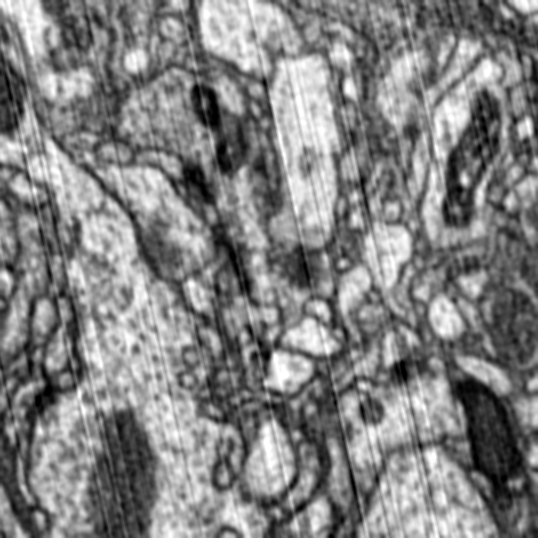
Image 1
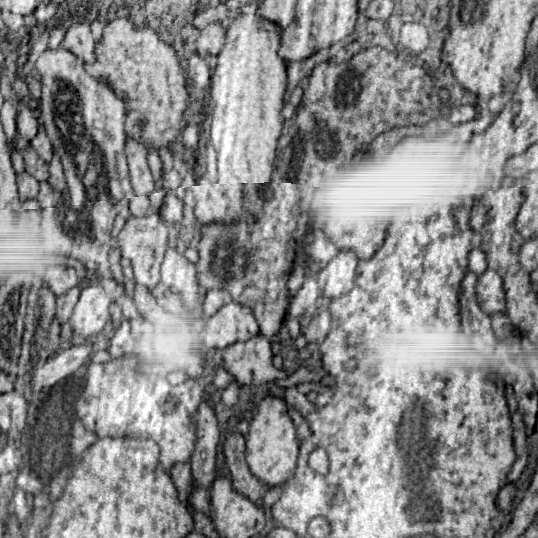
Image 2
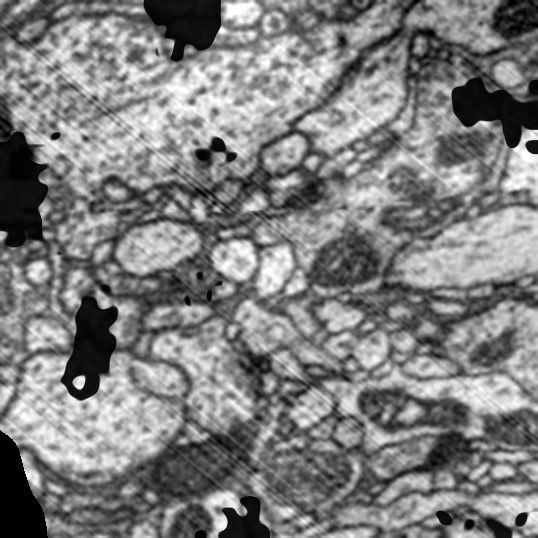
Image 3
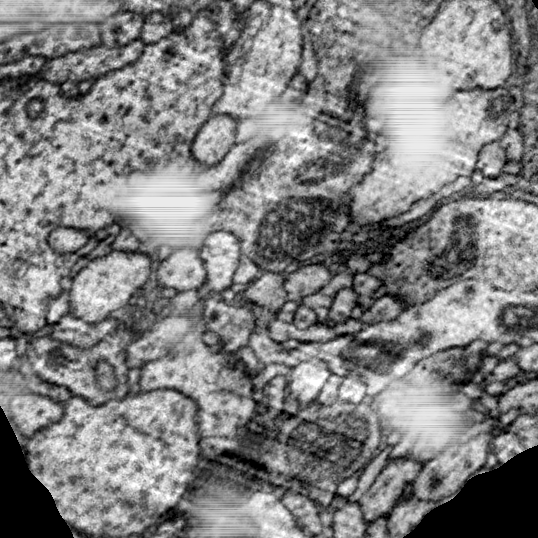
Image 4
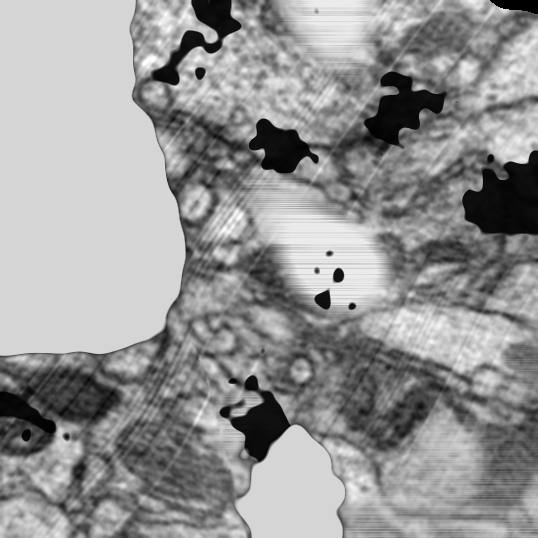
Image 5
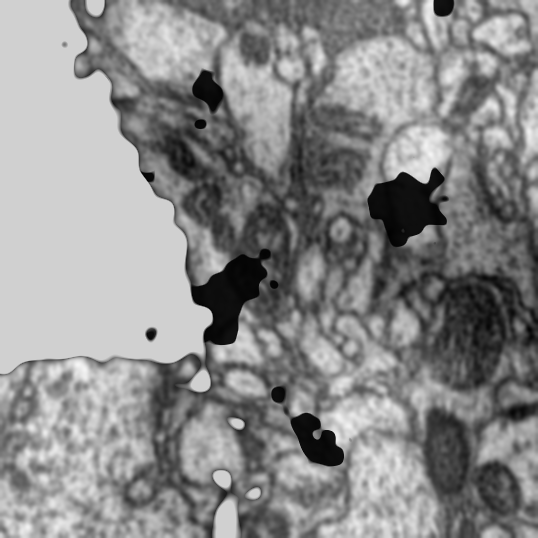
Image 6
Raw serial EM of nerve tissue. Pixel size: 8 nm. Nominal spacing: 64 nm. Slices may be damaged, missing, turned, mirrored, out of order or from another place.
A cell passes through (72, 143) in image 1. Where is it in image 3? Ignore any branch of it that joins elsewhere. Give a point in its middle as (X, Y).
(420, 48)

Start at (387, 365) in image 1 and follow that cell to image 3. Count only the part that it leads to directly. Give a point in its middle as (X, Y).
(281, 363)

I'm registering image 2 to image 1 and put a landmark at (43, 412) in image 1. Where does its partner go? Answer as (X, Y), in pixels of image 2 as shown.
(496, 390)

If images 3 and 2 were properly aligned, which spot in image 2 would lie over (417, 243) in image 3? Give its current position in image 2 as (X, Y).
(264, 174)

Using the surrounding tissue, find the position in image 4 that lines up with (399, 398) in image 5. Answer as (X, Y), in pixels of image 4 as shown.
(449, 228)

